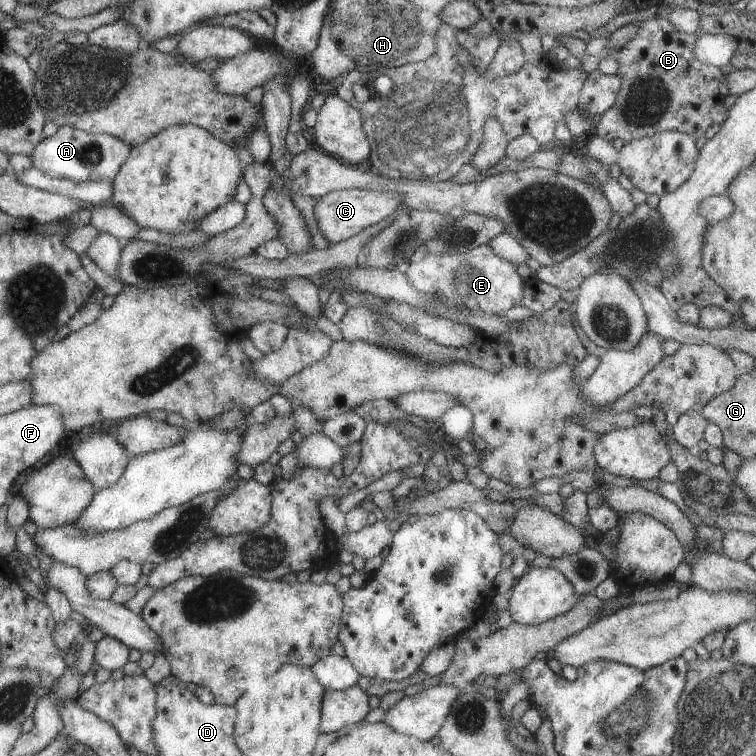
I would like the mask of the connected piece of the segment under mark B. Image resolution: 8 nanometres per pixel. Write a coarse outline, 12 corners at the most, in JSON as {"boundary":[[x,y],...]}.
{"boundary":[[640,23],[595,134],[696,141],[727,118],[695,33]]}

